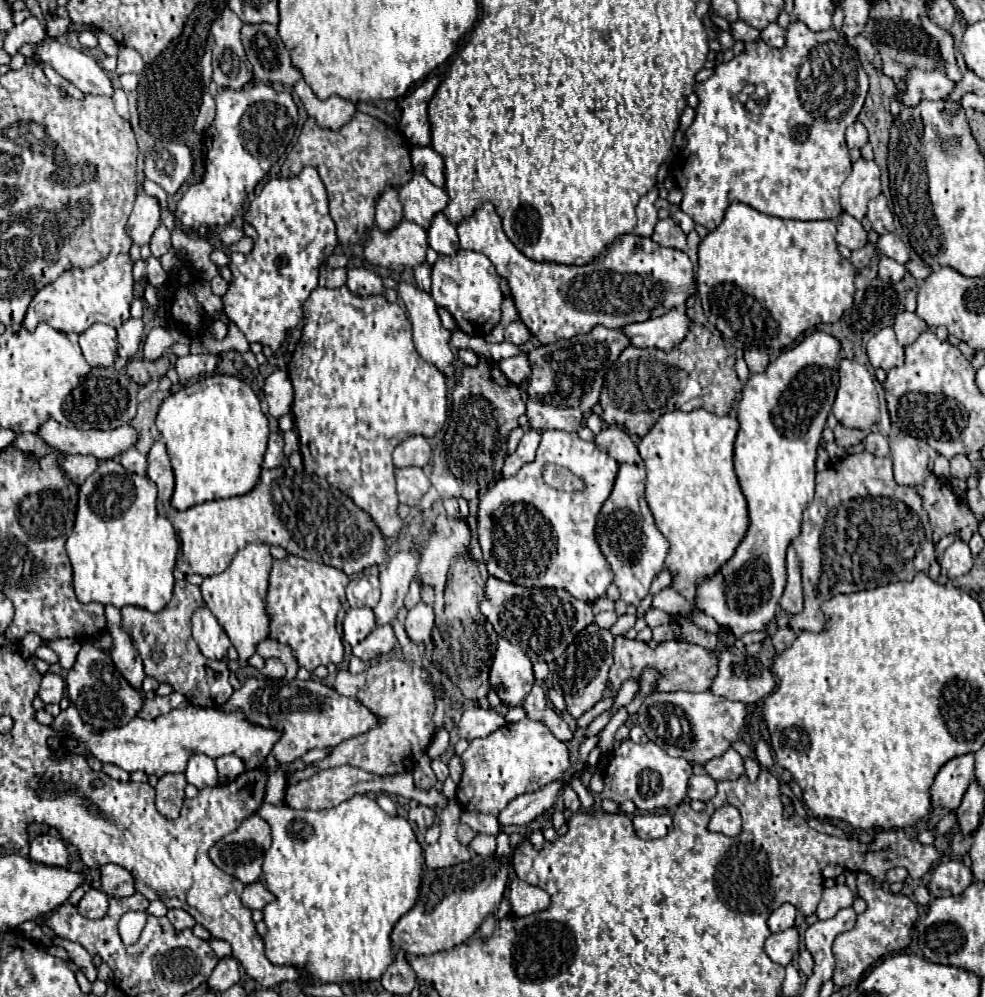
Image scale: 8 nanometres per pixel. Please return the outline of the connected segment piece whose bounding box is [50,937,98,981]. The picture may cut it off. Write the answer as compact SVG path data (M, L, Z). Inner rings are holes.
M52 937L50 943L52 943L52 945L58 945L58 947L62 947L62 949L66 949L68 955L70 955L70 959L72 959L72 963L88 977L88 981L97 979L98 967L94 965L92 955L90 955L80 943L66 941L66 939L60 939L60 937Z

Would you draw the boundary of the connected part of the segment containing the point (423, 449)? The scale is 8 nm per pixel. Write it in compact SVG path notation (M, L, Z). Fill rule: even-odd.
M408 437L394 449L396 467L424 467L432 459L432 449L426 437Z

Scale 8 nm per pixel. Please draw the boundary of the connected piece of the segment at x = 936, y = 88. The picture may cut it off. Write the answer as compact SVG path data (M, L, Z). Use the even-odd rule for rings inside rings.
M910 67L904 83L906 91L896 89L896 101L904 107L916 107L922 99L944 99L954 87L944 69L922 71L918 67Z

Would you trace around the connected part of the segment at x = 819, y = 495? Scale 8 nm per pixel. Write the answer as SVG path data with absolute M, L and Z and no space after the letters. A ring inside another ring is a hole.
M864 451L860 455L848 455L848 457L832 463L826 471L816 475L816 497L804 511L802 533L792 541L792 545L798 553L798 559L802 563L804 611L798 615L792 615L788 625L794 631L820 633L826 625L826 617L820 611L822 599L826 601L836 593L854 593L854 591L862 591L862 589L874 589L876 585L884 585L884 583L892 583L892 581L912 581L914 575L918 573L918 569L914 565L914 557L922 543L932 545L930 547L930 551L932 551L930 563L932 563L934 541L932 541L932 529L930 529L928 515L924 511L922 499L914 488L898 485L894 481L891 458L877 457Z

